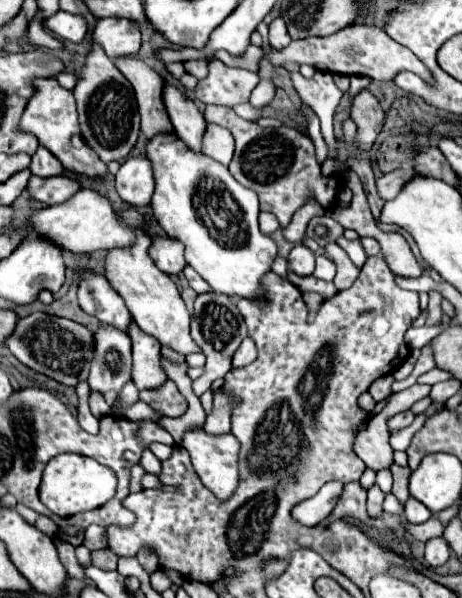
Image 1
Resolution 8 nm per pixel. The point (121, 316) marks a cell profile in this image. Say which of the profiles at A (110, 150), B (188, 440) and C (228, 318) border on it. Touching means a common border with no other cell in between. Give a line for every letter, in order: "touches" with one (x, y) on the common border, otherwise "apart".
A: apart
B: apart
C: apart

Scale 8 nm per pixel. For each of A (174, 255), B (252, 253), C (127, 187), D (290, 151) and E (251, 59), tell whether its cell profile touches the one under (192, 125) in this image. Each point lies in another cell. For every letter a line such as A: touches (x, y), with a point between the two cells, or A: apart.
A: apart
B: touches (186, 143)
C: apart
D: touches (204, 116)
E: apart

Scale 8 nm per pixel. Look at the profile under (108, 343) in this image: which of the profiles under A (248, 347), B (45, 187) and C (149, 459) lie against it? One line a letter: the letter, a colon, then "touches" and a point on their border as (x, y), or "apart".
A: apart
B: apart
C: apart

